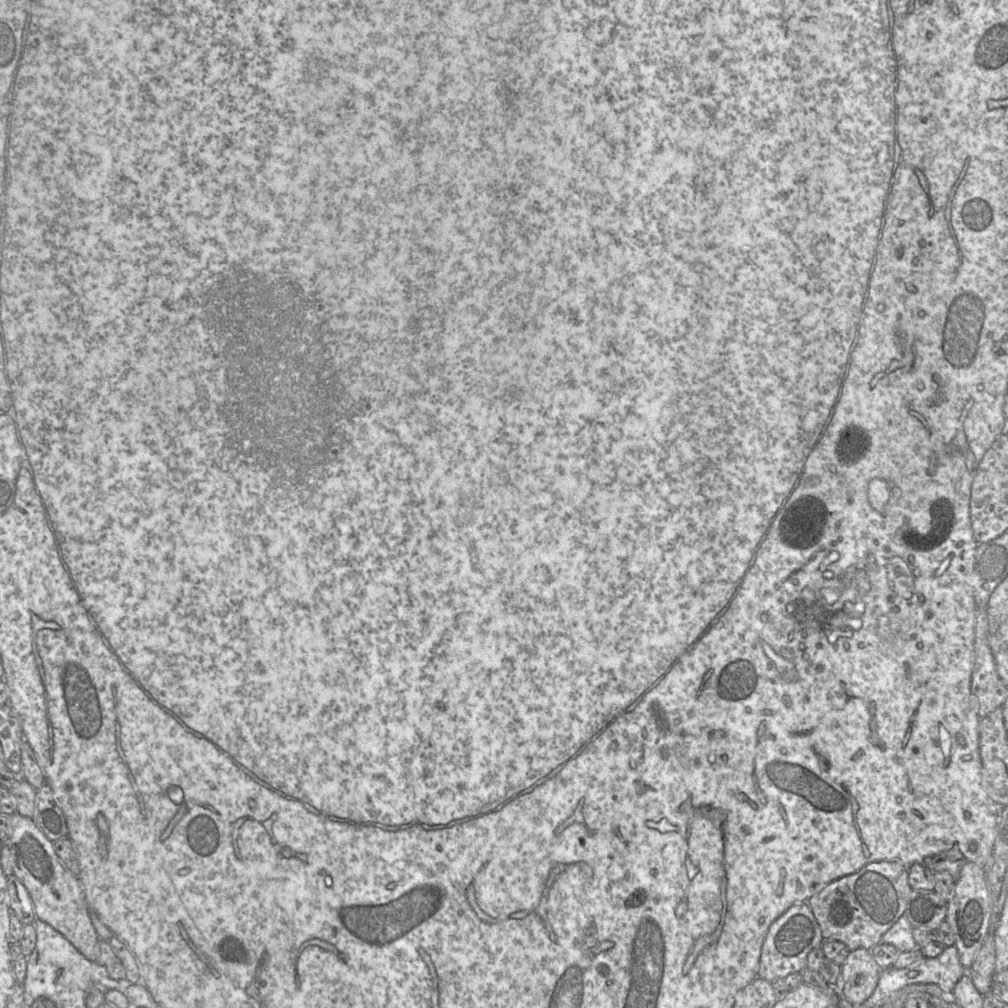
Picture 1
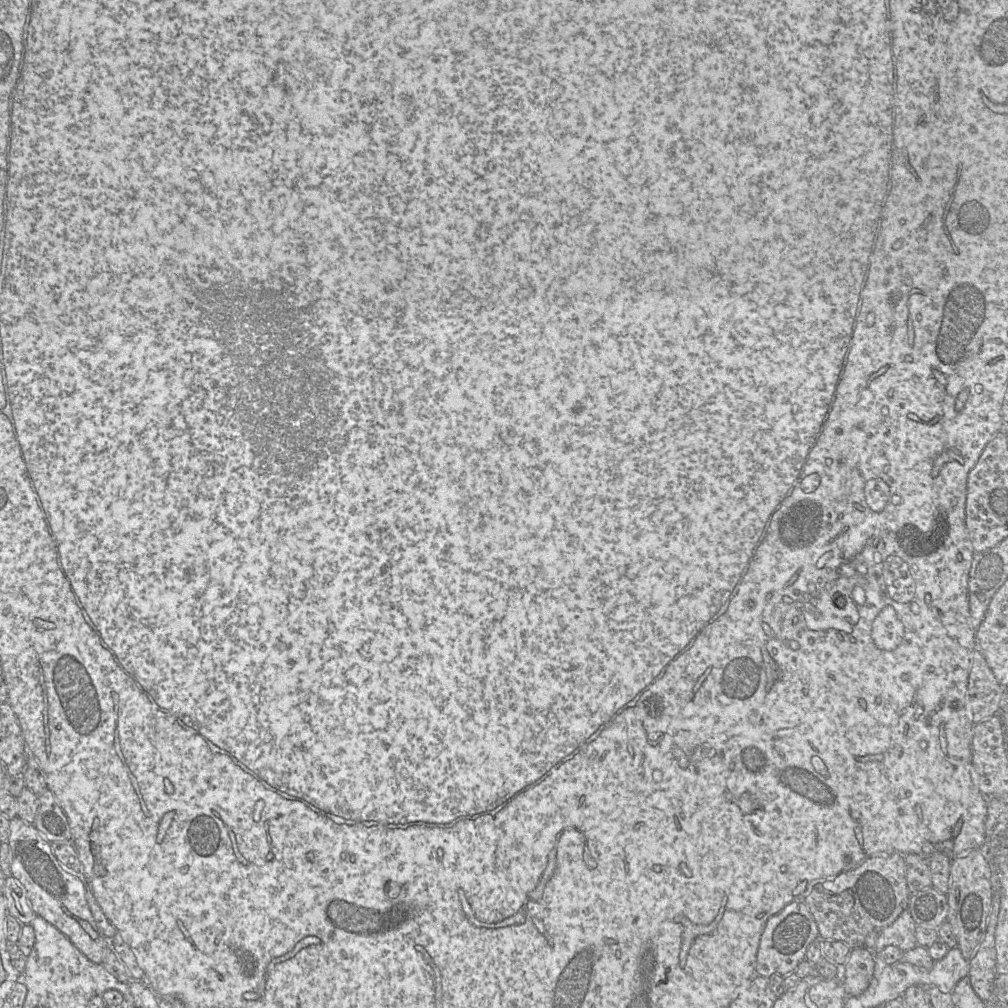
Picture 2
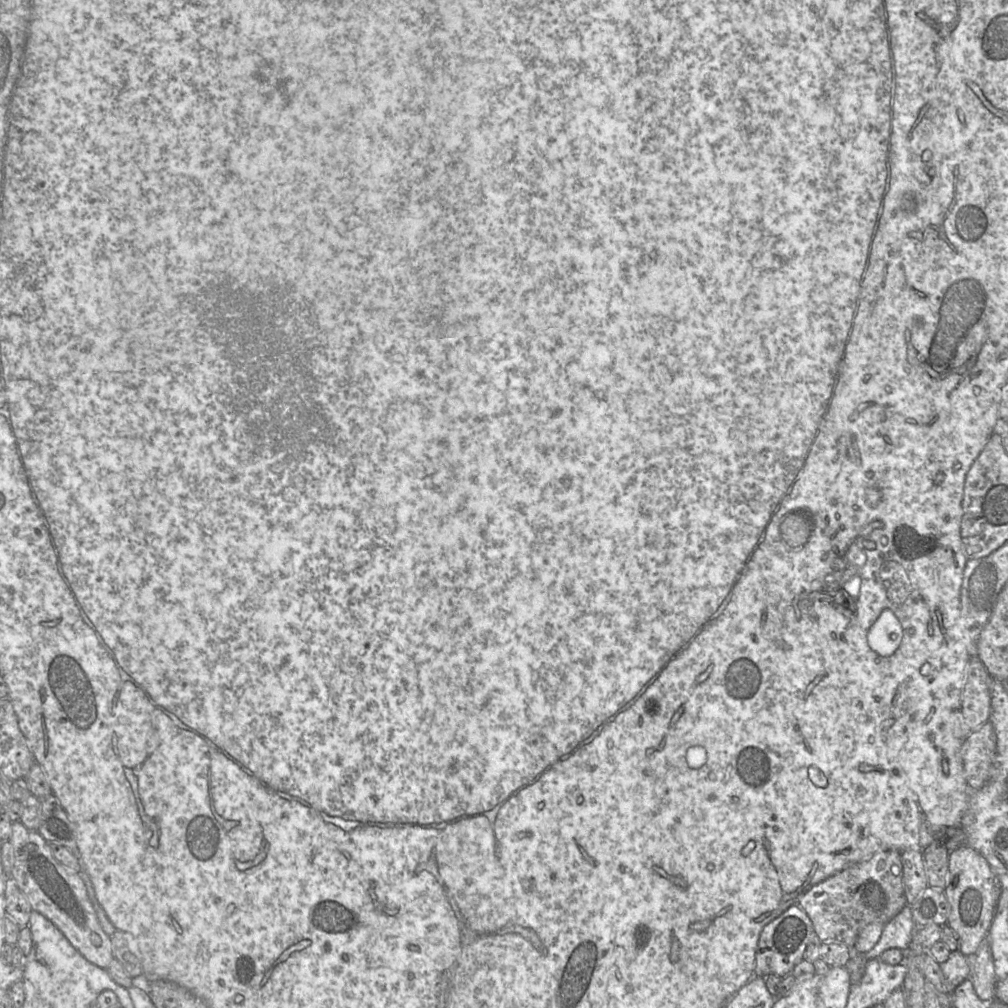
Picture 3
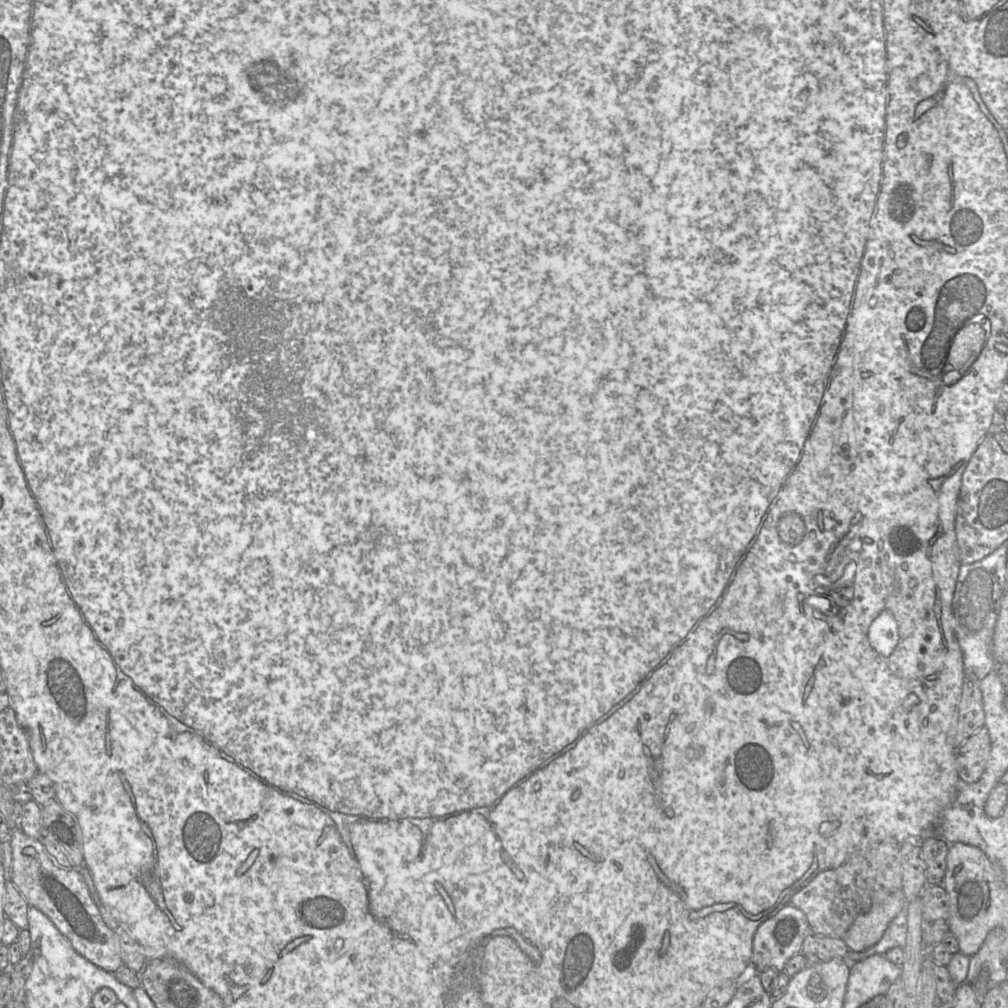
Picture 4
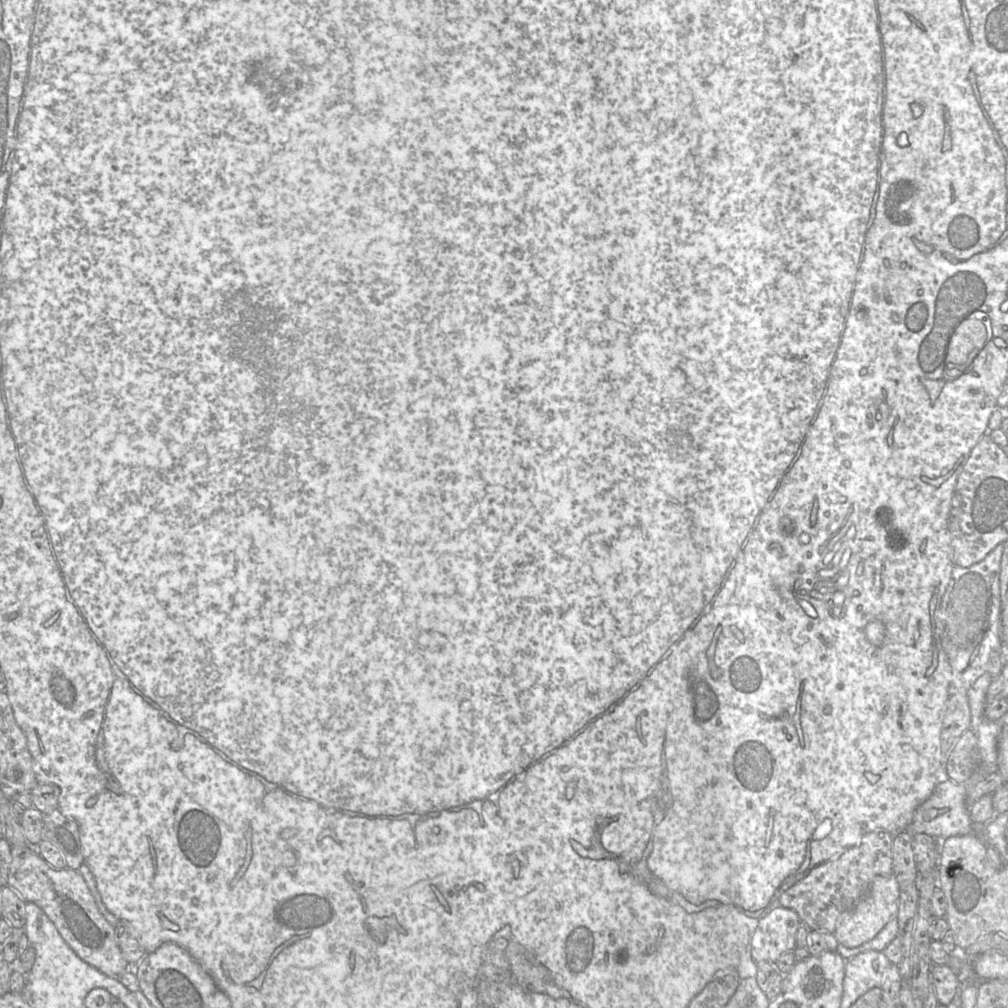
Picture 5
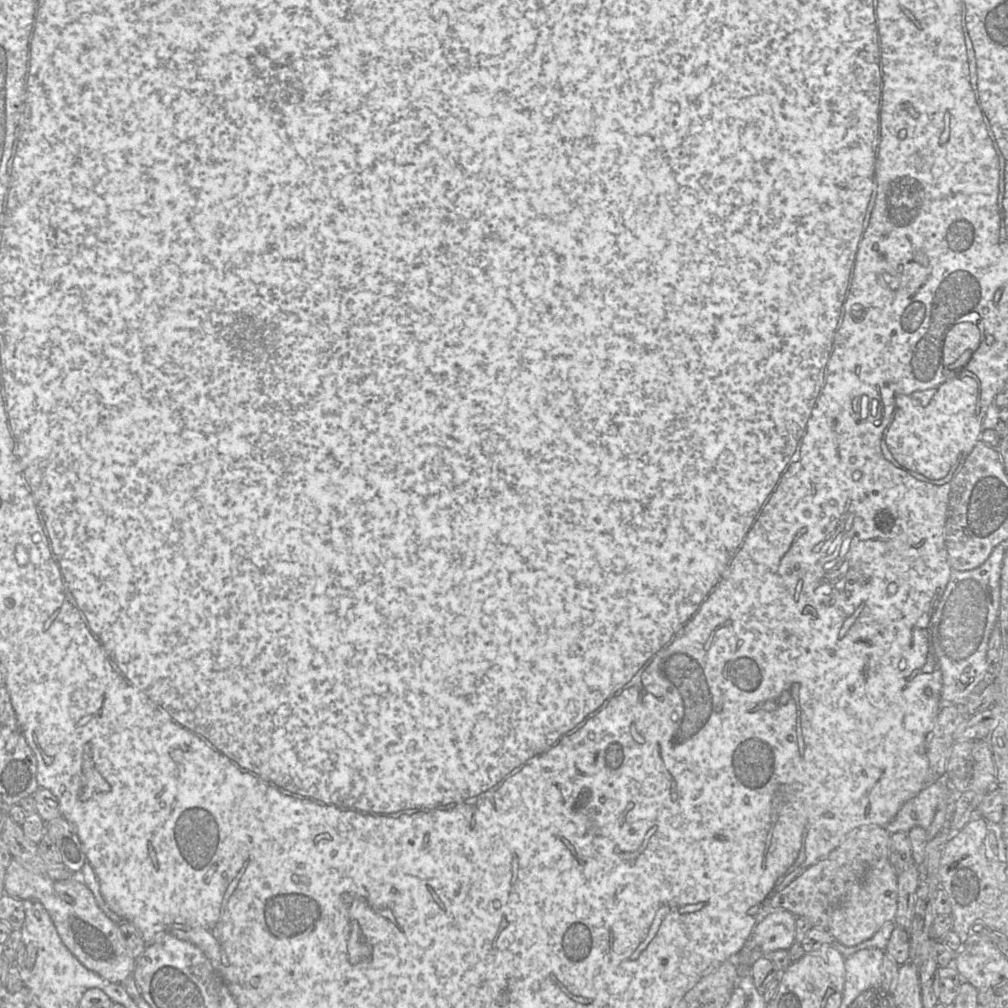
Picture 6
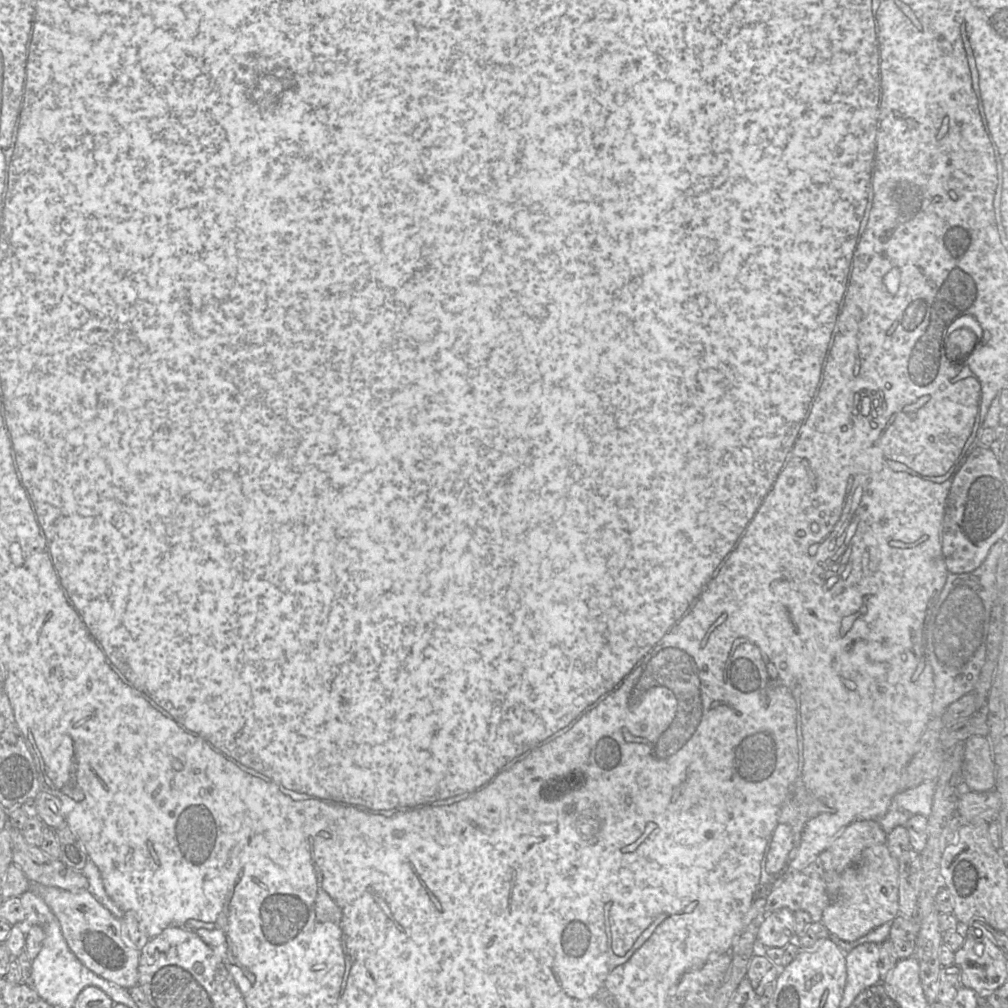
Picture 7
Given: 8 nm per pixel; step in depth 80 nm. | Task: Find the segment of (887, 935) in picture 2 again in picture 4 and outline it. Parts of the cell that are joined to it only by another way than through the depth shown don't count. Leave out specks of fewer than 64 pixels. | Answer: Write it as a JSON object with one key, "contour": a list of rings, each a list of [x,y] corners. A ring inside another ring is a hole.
{"contour":[[[904,907],[897,916],[890,922],[880,940],[872,947],[862,951],[848,951],[843,958],[849,963],[861,961],[872,955],[884,955],[889,949],[894,947],[903,948],[907,937],[907,911]]]}

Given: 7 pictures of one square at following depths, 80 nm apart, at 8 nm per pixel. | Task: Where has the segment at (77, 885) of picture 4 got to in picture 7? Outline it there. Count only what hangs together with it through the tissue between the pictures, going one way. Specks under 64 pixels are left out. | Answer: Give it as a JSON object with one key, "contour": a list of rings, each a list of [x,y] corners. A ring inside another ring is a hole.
{"contour":[[[13,862],[9,865],[1,897],[6,900],[33,891],[42,898],[59,921],[62,935],[78,960],[97,976],[120,987],[130,989],[138,985],[140,951],[128,938],[121,921],[107,910],[88,891],[68,891],[56,887],[32,883]]]}

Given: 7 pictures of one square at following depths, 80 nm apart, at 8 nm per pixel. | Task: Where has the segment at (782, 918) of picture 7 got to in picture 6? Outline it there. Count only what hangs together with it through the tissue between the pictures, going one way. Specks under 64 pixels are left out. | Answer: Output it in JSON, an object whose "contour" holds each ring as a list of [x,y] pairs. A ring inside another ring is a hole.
{"contour":[[[771,910],[755,925],[751,940],[760,954],[788,950],[795,942],[796,916],[787,910]]]}

